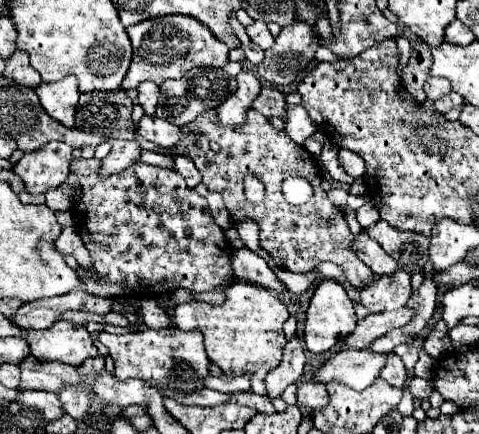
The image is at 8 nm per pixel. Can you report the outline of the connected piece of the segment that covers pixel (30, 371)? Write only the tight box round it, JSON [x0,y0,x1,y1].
[20,356,78,394]

